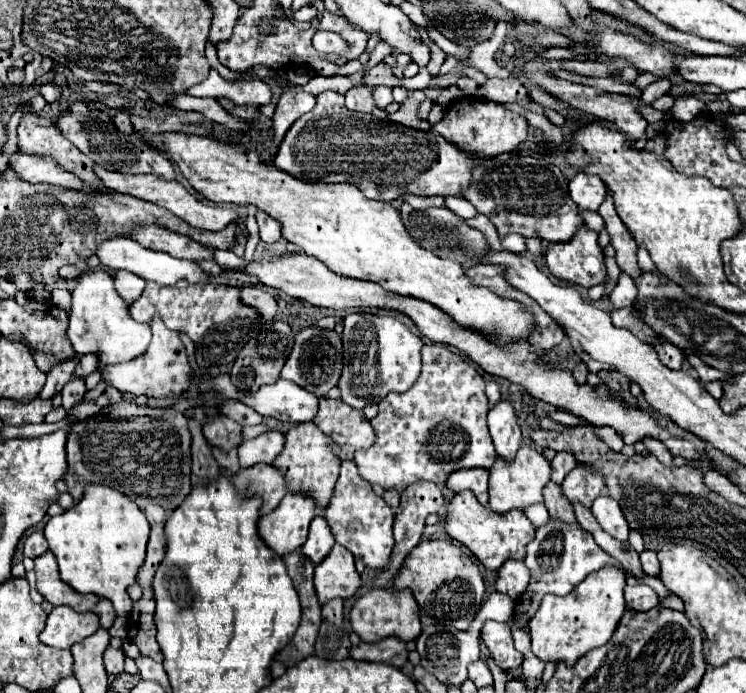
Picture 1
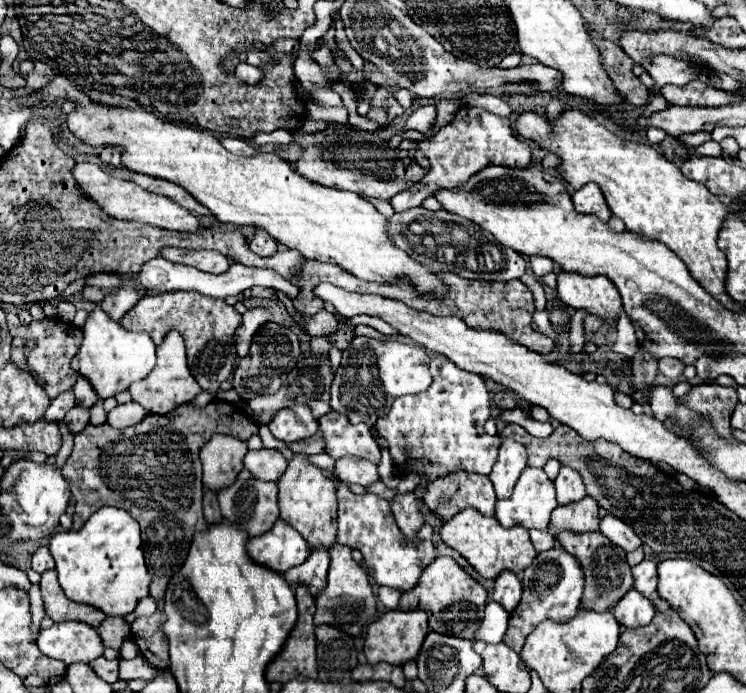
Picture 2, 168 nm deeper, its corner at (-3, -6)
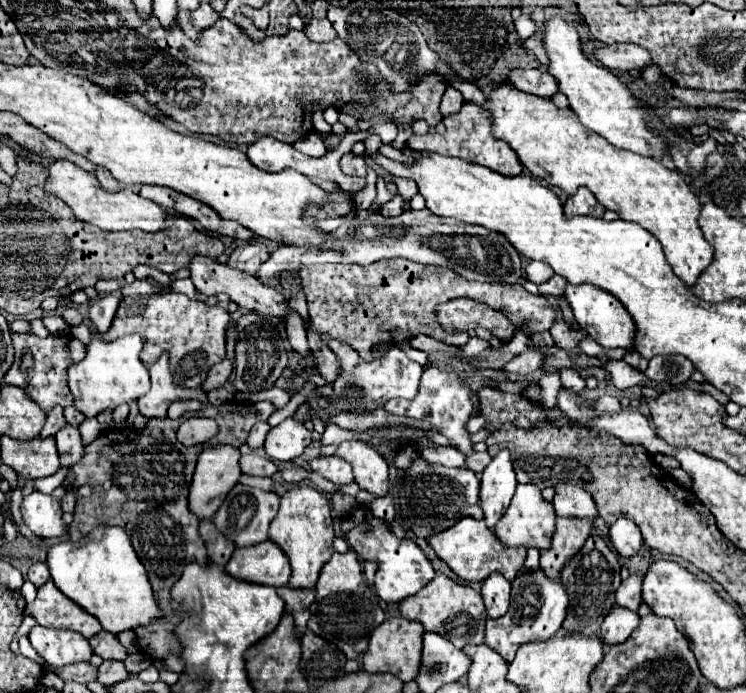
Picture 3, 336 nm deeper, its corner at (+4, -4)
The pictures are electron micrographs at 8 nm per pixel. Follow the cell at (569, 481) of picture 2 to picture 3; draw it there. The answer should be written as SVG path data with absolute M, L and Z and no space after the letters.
M559 482L555 486L555 498L553 506L557 516L567 516L567 518L595 518L597 516L597 506L589 494L573 484Z

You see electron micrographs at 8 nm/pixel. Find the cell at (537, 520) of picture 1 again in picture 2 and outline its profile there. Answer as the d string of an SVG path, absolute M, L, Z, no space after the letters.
M530 530L530 540L538 552L554 546L554 538L548 534L548 530Z

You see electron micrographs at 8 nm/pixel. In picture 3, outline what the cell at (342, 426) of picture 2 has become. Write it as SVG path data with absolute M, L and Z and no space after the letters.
M351 440L341 442L337 446L337 456L345 458L353 466L355 482L371 492L373 496L385 494L389 490L389 474L387 474L387 462L373 446L369 446L363 440Z

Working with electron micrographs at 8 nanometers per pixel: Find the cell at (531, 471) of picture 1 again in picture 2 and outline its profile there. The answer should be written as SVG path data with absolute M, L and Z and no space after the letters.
M526 468L514 488L512 498L496 502L496 520L504 528L524 526L528 530L546 530L550 514L558 506L554 484L544 470Z

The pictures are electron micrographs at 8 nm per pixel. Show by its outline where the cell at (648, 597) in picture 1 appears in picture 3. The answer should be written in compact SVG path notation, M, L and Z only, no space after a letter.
M613 606L613 610L605 616L603 624L601 624L601 638L605 644L613 646L619 644L621 640L625 642L633 630L639 626L639 614L623 608L623 606Z

